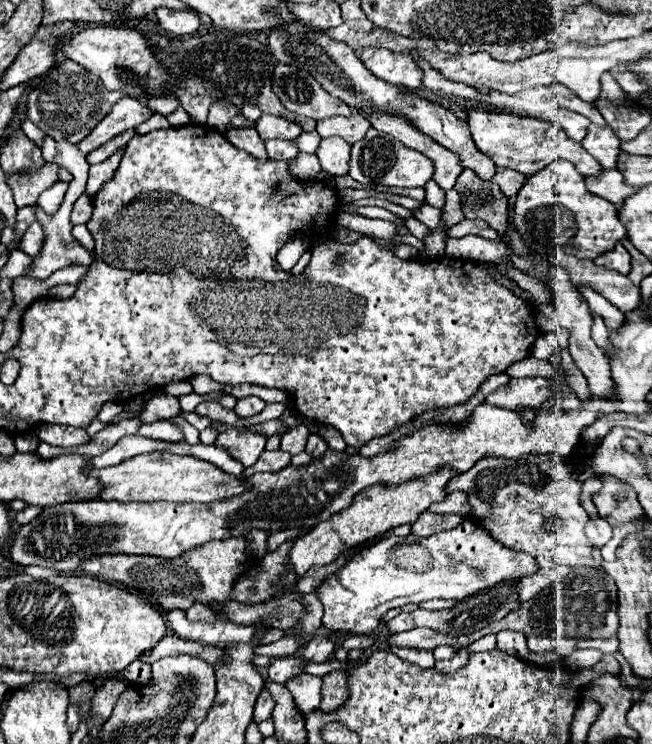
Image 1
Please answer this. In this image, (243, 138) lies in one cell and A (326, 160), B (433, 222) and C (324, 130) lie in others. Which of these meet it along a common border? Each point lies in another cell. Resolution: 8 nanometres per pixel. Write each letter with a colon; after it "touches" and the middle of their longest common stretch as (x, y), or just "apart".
A: apart
B: apart
C: apart

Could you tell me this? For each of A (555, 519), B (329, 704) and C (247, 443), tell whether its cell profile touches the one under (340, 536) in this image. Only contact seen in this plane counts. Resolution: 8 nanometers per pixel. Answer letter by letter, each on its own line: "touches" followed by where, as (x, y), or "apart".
A: touches (447, 484)
B: apart
C: apart

